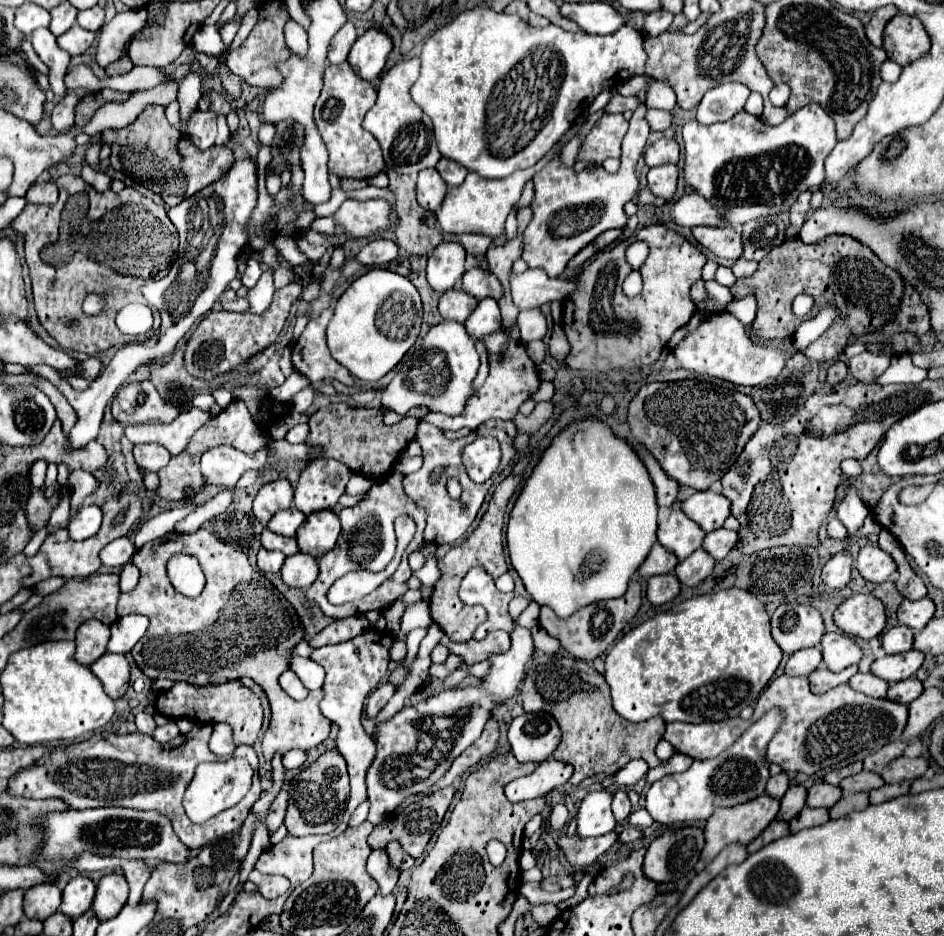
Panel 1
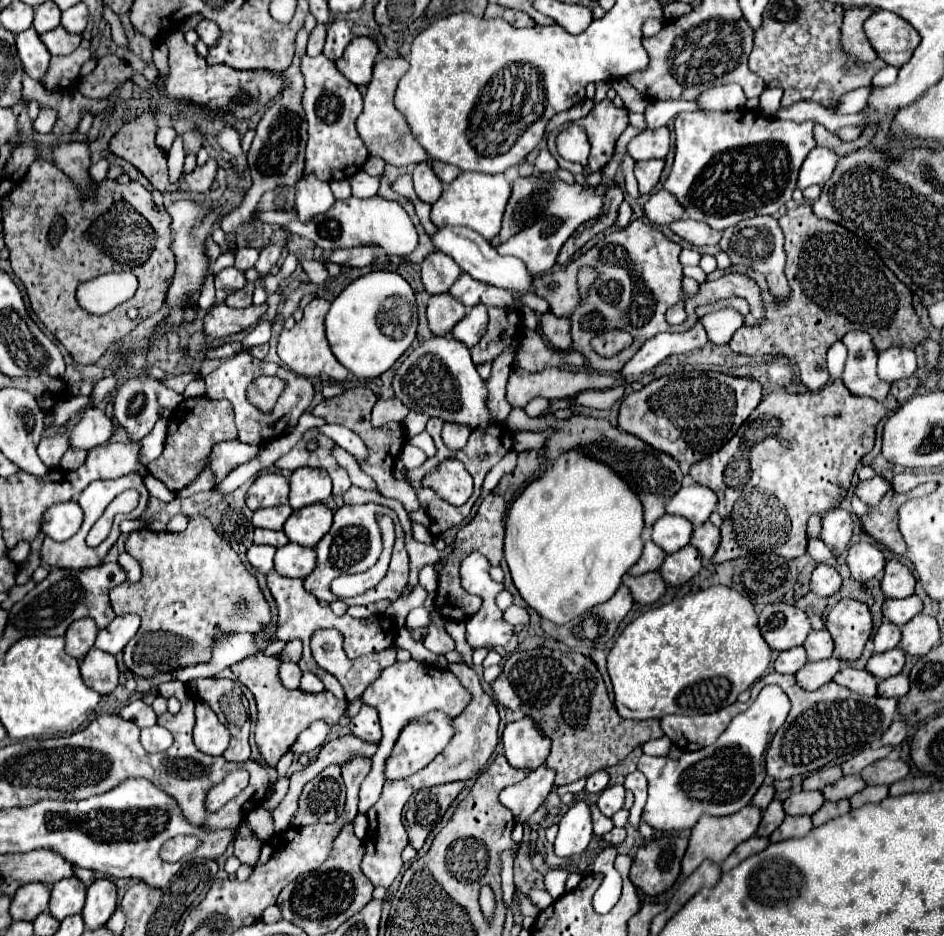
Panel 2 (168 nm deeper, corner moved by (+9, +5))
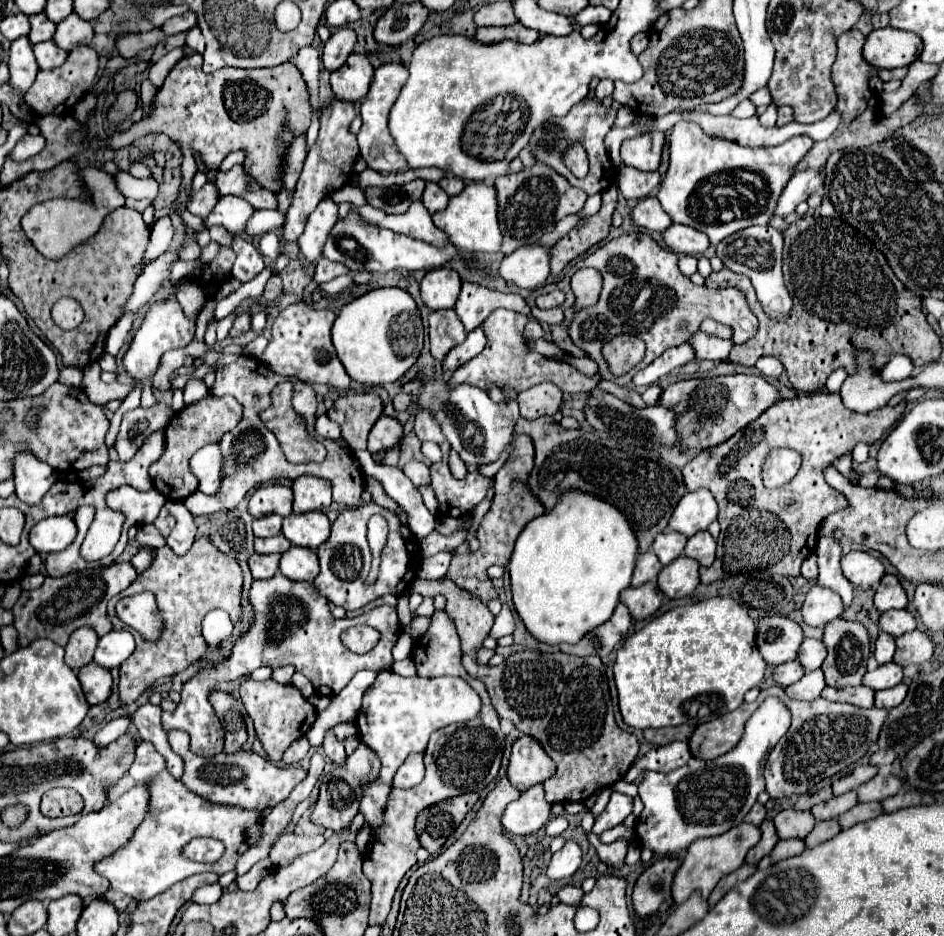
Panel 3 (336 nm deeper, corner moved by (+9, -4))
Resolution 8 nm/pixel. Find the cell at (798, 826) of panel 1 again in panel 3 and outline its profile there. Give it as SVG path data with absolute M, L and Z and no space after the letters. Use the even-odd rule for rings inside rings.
M791 839L779 841L779 843L775 845L775 849L771 851L771 855L765 857L765 859L757 865L757 869L765 869L765 867L769 867L769 865L773 865L773 863L779 863L779 861L783 861L783 859L801 855L803 851L805 851L805 843L799 841L799 839L793 839L793 841L791 841Z

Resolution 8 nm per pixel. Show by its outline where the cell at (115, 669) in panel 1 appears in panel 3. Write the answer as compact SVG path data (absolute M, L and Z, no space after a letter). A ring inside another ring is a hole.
M87 663L85 667L79 669L77 677L81 681L81 687L89 705L101 705L109 699L111 685L113 685L109 671L105 671L97 663Z

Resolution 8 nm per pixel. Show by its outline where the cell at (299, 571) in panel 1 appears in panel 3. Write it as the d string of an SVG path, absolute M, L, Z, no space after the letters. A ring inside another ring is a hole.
M293 545L285 555L281 555L279 569L293 581L313 581L319 575L319 559L313 549Z

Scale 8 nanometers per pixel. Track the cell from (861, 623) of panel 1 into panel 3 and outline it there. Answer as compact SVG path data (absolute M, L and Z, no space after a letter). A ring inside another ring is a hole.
M835 619L833 623L825 625L823 643L827 647L827 657L821 665L821 671L825 673L825 681L829 687L849 687L849 685L861 685L861 679L867 671L867 659L869 659L869 635L861 623Z

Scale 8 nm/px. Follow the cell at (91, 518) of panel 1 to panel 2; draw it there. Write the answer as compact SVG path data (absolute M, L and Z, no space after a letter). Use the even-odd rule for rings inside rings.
M61 502L57 506L51 506L45 512L45 518L41 522L41 530L49 538L63 542L63 540L71 538L81 528L81 522L83 522L81 506L77 502Z

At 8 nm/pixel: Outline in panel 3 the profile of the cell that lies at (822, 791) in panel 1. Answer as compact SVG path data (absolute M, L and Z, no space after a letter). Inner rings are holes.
M785 809L773 817L773 825L779 839L805 839L813 829L815 819L809 811Z

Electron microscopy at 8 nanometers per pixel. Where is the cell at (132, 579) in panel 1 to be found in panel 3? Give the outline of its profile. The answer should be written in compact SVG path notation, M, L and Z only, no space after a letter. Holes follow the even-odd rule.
M141 547L139 553L131 559L131 563L133 563L133 567L141 573L141 571L145 571L145 567L151 565L153 557L155 557L155 549L151 549L151 547Z

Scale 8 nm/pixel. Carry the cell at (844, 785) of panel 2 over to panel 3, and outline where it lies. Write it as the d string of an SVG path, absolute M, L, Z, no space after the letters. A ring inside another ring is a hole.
M845 793L845 795L839 795L839 797L833 797L829 799L827 803L821 803L821 805L815 805L811 809L815 821L827 821L827 819L837 819L839 815L843 815L845 811L849 811L851 807L855 807L857 803L857 793Z

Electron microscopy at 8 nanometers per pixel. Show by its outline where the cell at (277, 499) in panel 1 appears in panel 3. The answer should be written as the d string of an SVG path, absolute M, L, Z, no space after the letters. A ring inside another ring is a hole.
M267 485L259 487L251 499L249 499L249 513L253 517L265 517L271 513L277 513L281 517L287 517L293 509L293 491L285 485Z

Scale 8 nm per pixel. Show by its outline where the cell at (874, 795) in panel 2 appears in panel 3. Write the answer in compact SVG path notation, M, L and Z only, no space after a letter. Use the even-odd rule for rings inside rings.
M857 803L853 809L849 809L845 815L839 817L839 825L841 825L841 829L849 829L857 823L879 817L881 813L883 813L881 803Z

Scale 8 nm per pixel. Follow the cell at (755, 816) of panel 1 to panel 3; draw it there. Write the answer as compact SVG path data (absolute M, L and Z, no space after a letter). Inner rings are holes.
M743 821L737 827L733 827L733 831L727 831L725 835L719 835L717 839L697 839L697 843L693 843L693 847L689 847L689 853L685 855L685 861L673 881L675 905L687 901L693 891L701 891L701 897L707 899L721 877L733 873L735 869L739 869L743 865L747 851L757 845L759 837L761 837L761 831L757 827L753 827L751 823Z

